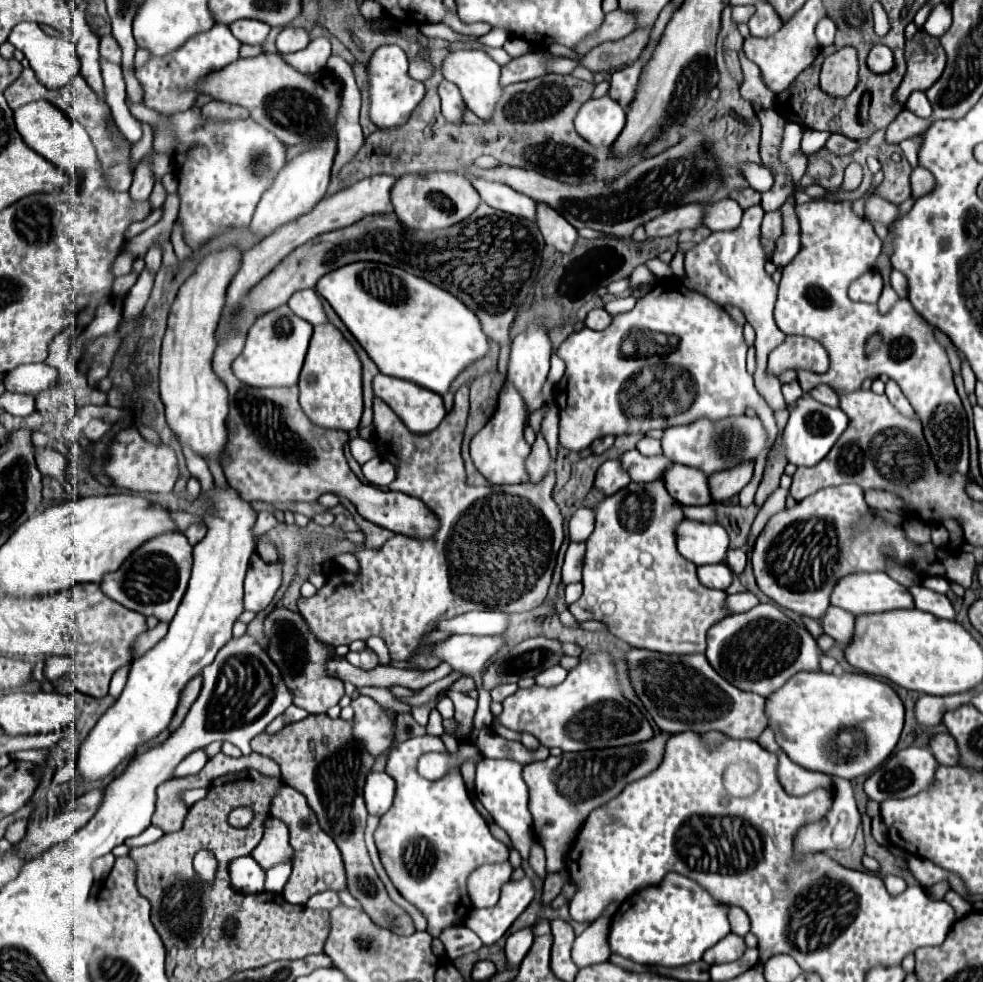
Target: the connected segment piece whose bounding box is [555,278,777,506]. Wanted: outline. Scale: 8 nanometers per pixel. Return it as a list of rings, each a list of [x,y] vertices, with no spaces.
[[[663,278],[635,304],[631,312],[617,314],[607,330],[595,332],[591,328],[583,328],[573,332],[559,346],[557,354],[567,364],[565,376],[555,386],[555,402],[561,414],[559,444],[573,452],[585,450],[595,438],[607,434],[645,434],[653,428],[689,424],[699,418],[717,422],[729,416],[743,416],[747,408],[755,408],[769,438],[766,448],[756,460],[751,481],[738,495],[741,506],[753,503],[765,469],[767,453],[777,438],[777,426],[773,410],[769,410],[769,404],[753,386],[753,376],[745,370],[747,344],[743,338],[743,326],[739,326],[721,306],[699,292],[685,288],[679,278]]]

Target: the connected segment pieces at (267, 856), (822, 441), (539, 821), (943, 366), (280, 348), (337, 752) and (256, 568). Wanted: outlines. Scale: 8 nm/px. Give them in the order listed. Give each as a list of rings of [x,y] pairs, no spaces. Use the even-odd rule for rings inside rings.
[[[267,816],[267,820],[264,822],[263,838],[259,842],[259,846],[251,852],[251,856],[265,870],[281,860],[293,860],[287,826],[281,820]]]
[[[803,394],[793,404],[789,422],[783,432],[787,462],[791,462],[795,466],[815,466],[819,460],[823,460],[827,456],[827,452],[831,450],[831,446],[837,442],[837,438],[841,436],[841,432],[845,428],[847,428],[847,416],[843,414],[841,408],[825,406],[825,404],[817,402],[815,398],[811,398],[809,394]]]
[[[657,730],[653,738],[633,744],[603,750],[585,750],[577,754],[549,756],[547,760],[523,766],[523,780],[529,786],[529,810],[535,822],[535,834],[547,854],[547,872],[563,868],[563,856],[577,838],[587,816],[615,798],[627,784],[651,774],[663,760],[669,732]]]
[[[827,198],[797,206],[797,216],[801,222],[801,250],[793,262],[783,268],[775,322],[781,332],[799,336],[787,336],[785,342],[769,354],[769,372],[777,376],[789,368],[803,368],[797,370],[803,392],[809,392],[819,384],[851,392],[859,388],[865,378],[887,374],[899,384],[919,416],[937,468],[945,474],[967,474],[967,416],[953,384],[947,352],[937,344],[933,326],[913,310],[907,298],[899,298],[887,314],[879,314],[877,304],[853,302],[847,296],[849,284],[861,276],[861,256],[879,256],[883,248],[871,222],[855,216],[851,202],[833,202]],[[873,334],[881,336],[881,346],[873,354],[867,354],[865,344]]]
[[[281,306],[257,318],[247,334],[243,352],[233,362],[233,374],[253,388],[273,388],[273,386],[295,386],[299,372],[307,354],[307,346],[313,334],[313,326],[303,318],[295,316],[289,306]]]
[[[309,714],[305,720],[293,722],[277,734],[261,732],[259,736],[255,736],[251,740],[251,748],[253,748],[253,754],[241,756],[241,758],[231,758],[223,752],[215,754],[213,758],[209,758],[209,762],[205,764],[205,768],[199,774],[181,778],[181,786],[177,784],[179,778],[177,780],[171,778],[171,780],[163,782],[157,788],[157,808],[155,808],[155,814],[153,814],[153,824],[157,828],[161,828],[163,832],[181,830],[185,814],[189,810],[185,806],[185,802],[179,798],[179,794],[183,790],[211,786],[211,782],[215,778],[231,774],[231,772],[241,772],[241,770],[247,770],[247,768],[253,768],[253,770],[257,770],[265,776],[279,776],[279,766],[281,766],[283,782],[289,784],[291,788],[299,790],[307,798],[311,810],[315,814],[319,814],[317,818],[319,818],[321,828],[339,846],[343,862],[345,862],[347,878],[349,878],[347,880],[349,892],[353,894],[353,898],[357,898],[363,904],[365,912],[371,916],[371,920],[375,924],[379,924],[383,928],[389,928],[389,930],[393,930],[395,934],[401,934],[401,936],[413,934],[415,932],[413,920],[409,918],[409,914],[405,914],[405,910],[401,910],[401,906],[397,906],[389,898],[383,882],[379,880],[379,876],[377,876],[377,872],[371,864],[371,858],[369,858],[369,852],[367,852],[367,846],[365,846],[367,806],[365,806],[365,800],[363,800],[363,786],[365,786],[367,774],[371,772],[371,766],[373,766],[375,758],[365,750],[365,746],[361,746],[353,738],[353,720],[343,720],[343,718],[333,720],[327,714]]]
[[[259,554],[251,556],[245,578],[245,610],[261,612],[273,598],[281,584],[281,564],[265,564]]]

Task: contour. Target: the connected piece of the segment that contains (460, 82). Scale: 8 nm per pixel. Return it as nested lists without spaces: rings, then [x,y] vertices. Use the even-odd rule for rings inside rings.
[[[455,50],[455,52],[449,52],[449,56],[443,60],[443,76],[445,76],[445,80],[459,86],[459,90],[463,94],[463,100],[473,114],[477,114],[483,120],[493,118],[493,108],[497,106],[497,102],[503,94],[503,88],[499,86],[501,66],[491,56],[487,56],[483,50]]]

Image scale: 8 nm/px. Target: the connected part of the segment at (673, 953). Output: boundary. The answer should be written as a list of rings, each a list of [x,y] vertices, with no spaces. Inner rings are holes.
[[[669,872],[661,884],[647,886],[633,896],[629,896],[615,916],[611,918],[611,930],[609,930],[609,948],[613,954],[619,954],[623,958],[629,958],[637,964],[647,966],[685,966],[691,962],[701,960],[703,952],[717,944],[721,938],[725,938],[731,928],[727,920],[729,904],[713,898],[701,884],[695,884],[689,878],[683,878],[675,872]]]

